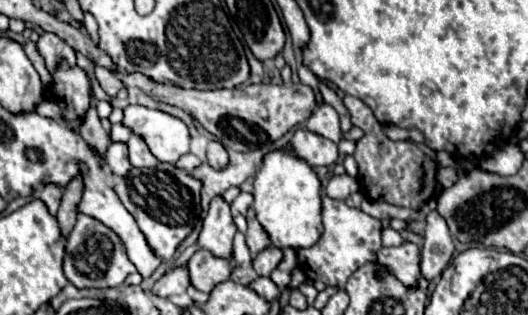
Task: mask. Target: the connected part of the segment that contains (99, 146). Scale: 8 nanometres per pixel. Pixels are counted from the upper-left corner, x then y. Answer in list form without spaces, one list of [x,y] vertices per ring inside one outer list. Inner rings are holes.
[[[92,100],[92,108],[84,116],[84,122],[78,128],[78,132],[92,146],[92,150],[96,150],[96,154],[100,154],[100,156],[106,154],[106,148],[110,144],[110,136],[104,132],[102,124],[100,124],[100,118],[98,118],[96,106],[94,106],[94,100]]]

